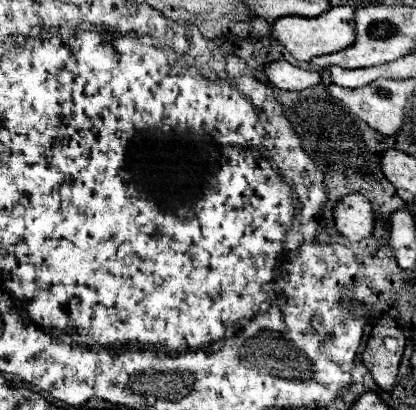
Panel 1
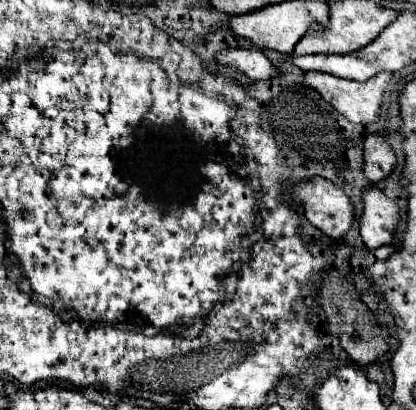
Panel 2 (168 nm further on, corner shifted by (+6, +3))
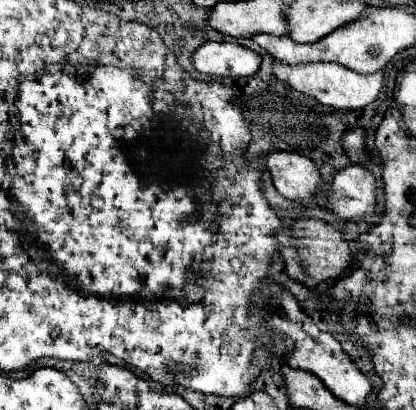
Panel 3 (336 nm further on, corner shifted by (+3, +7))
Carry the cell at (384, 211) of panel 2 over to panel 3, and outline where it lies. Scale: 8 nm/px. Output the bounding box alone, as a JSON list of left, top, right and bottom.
[327,165,377,219]

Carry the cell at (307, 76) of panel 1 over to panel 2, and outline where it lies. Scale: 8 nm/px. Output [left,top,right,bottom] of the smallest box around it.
[216,49,282,79]

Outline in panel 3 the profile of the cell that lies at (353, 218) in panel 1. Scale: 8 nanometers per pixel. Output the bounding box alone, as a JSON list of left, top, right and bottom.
[261,153,321,201]

